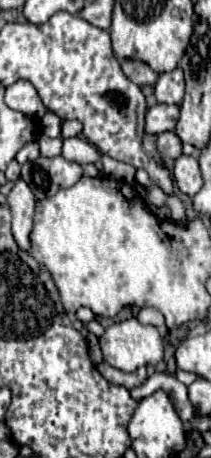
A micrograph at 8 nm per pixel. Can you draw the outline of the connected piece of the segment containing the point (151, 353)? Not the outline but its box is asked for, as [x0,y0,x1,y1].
[100,318,164,372]

